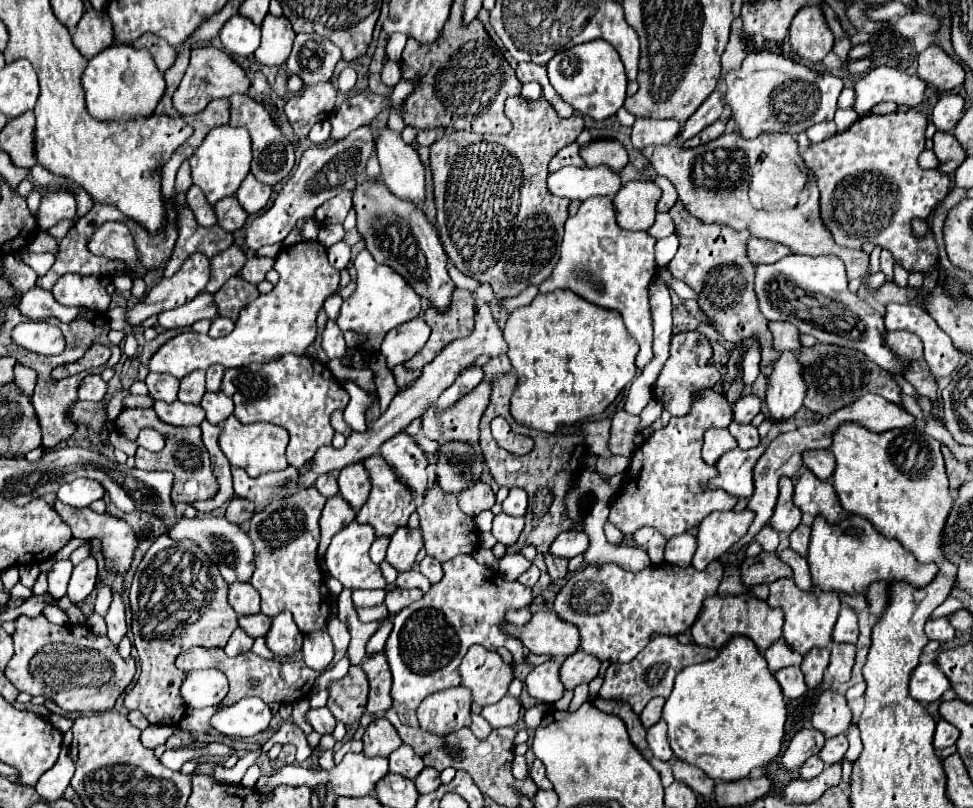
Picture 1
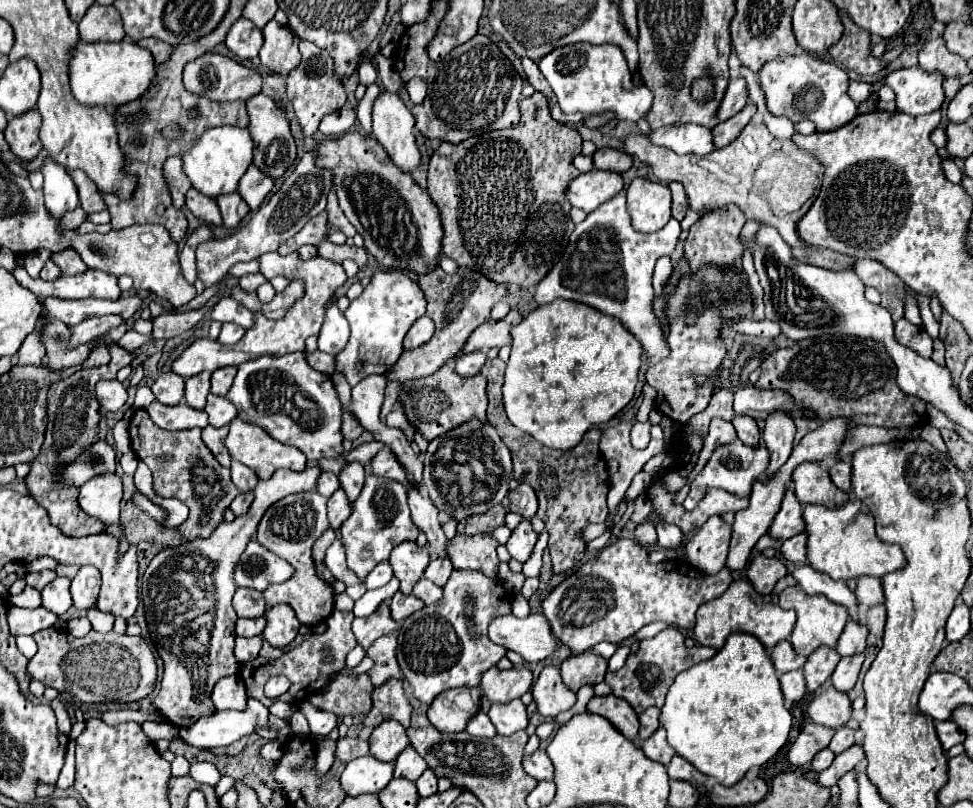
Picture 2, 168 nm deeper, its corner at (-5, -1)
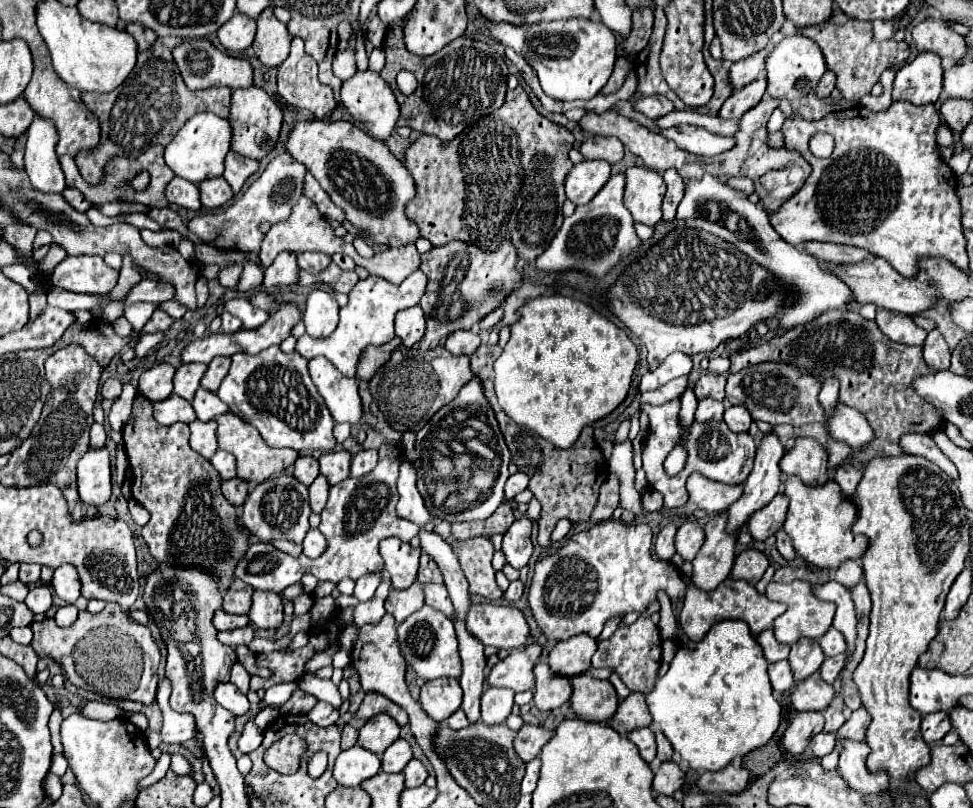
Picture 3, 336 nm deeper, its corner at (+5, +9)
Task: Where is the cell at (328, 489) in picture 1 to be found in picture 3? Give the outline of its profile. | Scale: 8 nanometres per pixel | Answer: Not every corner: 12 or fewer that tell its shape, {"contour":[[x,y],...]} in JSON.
{"contour":[[310,455],[298,457],[296,479],[304,485],[320,475],[320,465]]}

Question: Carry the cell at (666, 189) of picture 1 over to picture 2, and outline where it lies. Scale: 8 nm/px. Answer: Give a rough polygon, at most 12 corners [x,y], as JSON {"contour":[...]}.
{"contour":[[670,183],[672,217],[682,221],[688,197],[682,183]]}

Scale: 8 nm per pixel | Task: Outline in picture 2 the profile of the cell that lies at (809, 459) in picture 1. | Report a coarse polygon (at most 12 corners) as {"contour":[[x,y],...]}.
{"contour":[[838,461],[830,469],[834,485],[852,489],[852,461]]}

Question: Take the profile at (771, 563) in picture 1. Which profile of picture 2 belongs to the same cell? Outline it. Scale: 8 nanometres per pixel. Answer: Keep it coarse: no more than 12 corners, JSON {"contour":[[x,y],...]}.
{"contour":[[756,555],[746,575],[760,595],[770,595],[786,575],[784,561]]}

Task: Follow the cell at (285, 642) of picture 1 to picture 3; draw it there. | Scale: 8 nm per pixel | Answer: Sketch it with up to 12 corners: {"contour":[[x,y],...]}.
{"contour":[[256,591],[248,617],[258,629],[282,625],[282,597]]}

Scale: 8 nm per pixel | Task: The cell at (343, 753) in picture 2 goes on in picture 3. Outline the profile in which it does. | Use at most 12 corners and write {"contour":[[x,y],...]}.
{"contour":[[350,725],[342,729],[342,749],[354,747],[358,731]]}

